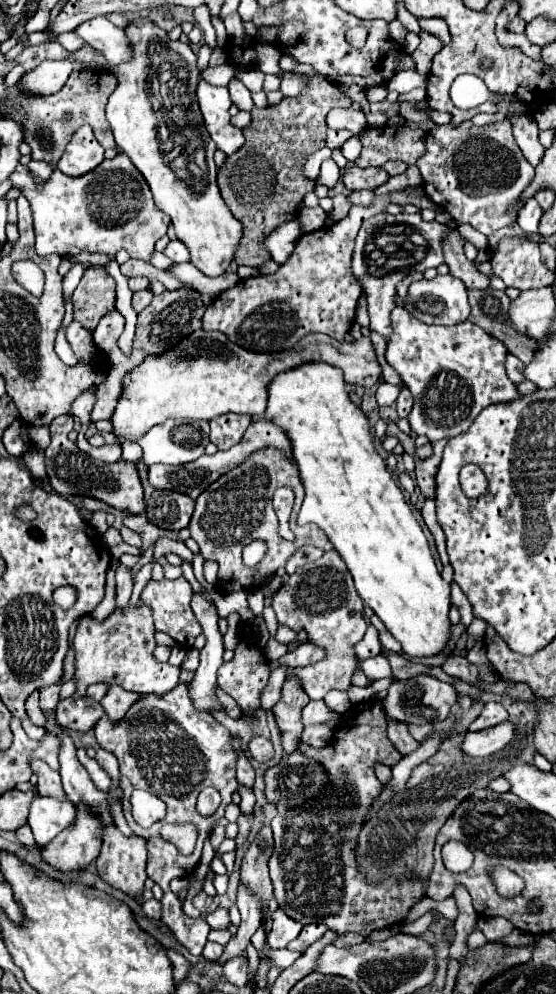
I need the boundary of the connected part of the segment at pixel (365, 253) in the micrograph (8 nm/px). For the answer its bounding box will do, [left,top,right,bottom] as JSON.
[352,213,450,337]

